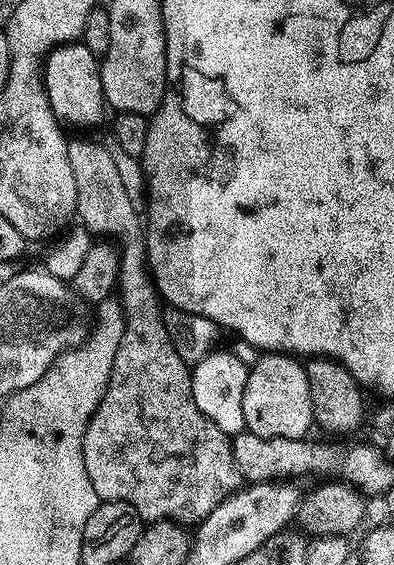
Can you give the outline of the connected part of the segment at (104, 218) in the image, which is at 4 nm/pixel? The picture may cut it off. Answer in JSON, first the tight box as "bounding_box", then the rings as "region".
{"bounding_box":[67,139,244,527],"region":[[[71,139],[67,142],[67,150],[69,151],[69,168],[73,170],[73,183],[77,183],[75,212],[78,220],[83,220],[80,221],[82,228],[86,229],[88,234],[91,235],[100,233],[103,236],[100,238],[110,239],[117,246],[117,254],[119,256],[117,300],[123,306],[123,334],[121,335],[121,343],[117,347],[117,355],[113,359],[107,390],[97,407],[97,411],[91,416],[91,421],[87,425],[85,439],[83,440],[83,458],[85,459],[85,471],[89,471],[89,483],[93,483],[93,491],[97,491],[100,502],[124,501],[129,503],[129,507],[133,507],[137,511],[139,518],[145,523],[174,521],[177,525],[194,527],[199,522],[204,521],[226,497],[231,496],[232,493],[238,493],[244,484],[243,476],[239,474],[239,468],[233,459],[231,437],[223,433],[221,427],[217,427],[217,423],[213,423],[208,417],[201,415],[201,411],[193,399],[191,369],[181,359],[181,355],[177,355],[175,345],[171,341],[171,331],[168,329],[165,320],[165,309],[161,304],[159,290],[155,288],[155,283],[151,279],[151,270],[147,267],[147,242],[145,240],[144,222],[141,220],[141,215],[137,211],[133,211],[132,204],[129,203],[128,192],[124,190],[124,184],[121,183],[120,173],[116,170],[116,164],[113,163],[108,146],[106,144],[98,145],[95,141],[75,141],[75,139]]]}

